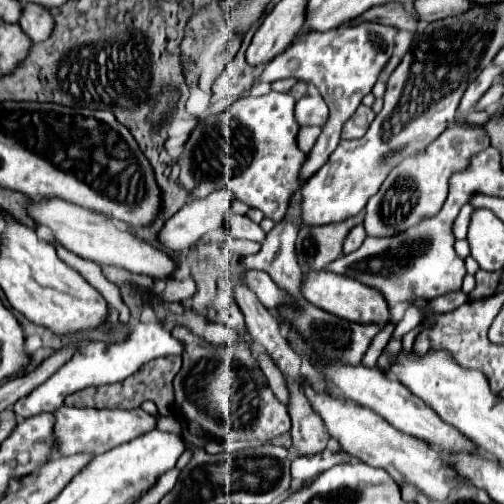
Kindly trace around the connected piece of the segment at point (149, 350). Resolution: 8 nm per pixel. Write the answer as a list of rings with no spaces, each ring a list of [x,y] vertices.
[[[132,322],[132,332],[126,342],[120,344],[108,344],[108,342],[88,342],[82,344],[76,354],[62,366],[46,384],[40,384],[30,392],[30,396],[20,398],[14,404],[14,412],[18,418],[30,418],[42,412],[56,412],[68,394],[74,394],[78,390],[84,390],[88,386],[100,386],[100,384],[116,384],[124,378],[133,375],[148,360],[166,356],[166,354],[182,354],[182,344],[170,336],[168,330],[160,322]]]

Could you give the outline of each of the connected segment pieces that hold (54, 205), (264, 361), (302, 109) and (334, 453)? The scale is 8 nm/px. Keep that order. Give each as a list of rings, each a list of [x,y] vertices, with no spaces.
[[[58,198],[34,200],[28,206],[28,212],[38,224],[48,226],[52,230],[52,236],[56,242],[60,242],[64,248],[78,254],[80,258],[92,260],[96,264],[120,266],[120,268],[126,268],[134,274],[150,276],[154,280],[168,280],[178,270],[178,264],[166,252],[136,238],[124,224],[118,224],[116,220],[112,220],[104,214],[92,212],[88,208],[82,208],[82,206],[76,206],[76,204],[58,200]]]
[[[260,354],[260,356],[258,356],[258,364],[260,364],[262,372],[266,374],[266,378],[268,378],[268,386],[272,388],[274,396],[276,396],[282,404],[288,404],[288,396],[290,396],[290,392],[288,392],[288,388],[286,388],[286,380],[284,380],[282,372],[278,370],[278,366],[270,360],[268,354]]]
[[[320,94],[304,96],[296,102],[296,120],[300,126],[324,126],[328,120],[328,106]]]
[[[328,448],[314,456],[296,456],[292,460],[292,478],[294,482],[304,482],[336,464],[346,462],[352,462],[350,454],[346,454],[344,450],[328,450]]]

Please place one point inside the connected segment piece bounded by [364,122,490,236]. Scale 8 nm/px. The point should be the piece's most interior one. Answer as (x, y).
(418, 187)

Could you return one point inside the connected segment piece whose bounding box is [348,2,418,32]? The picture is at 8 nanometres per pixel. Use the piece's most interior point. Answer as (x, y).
(396, 15)

